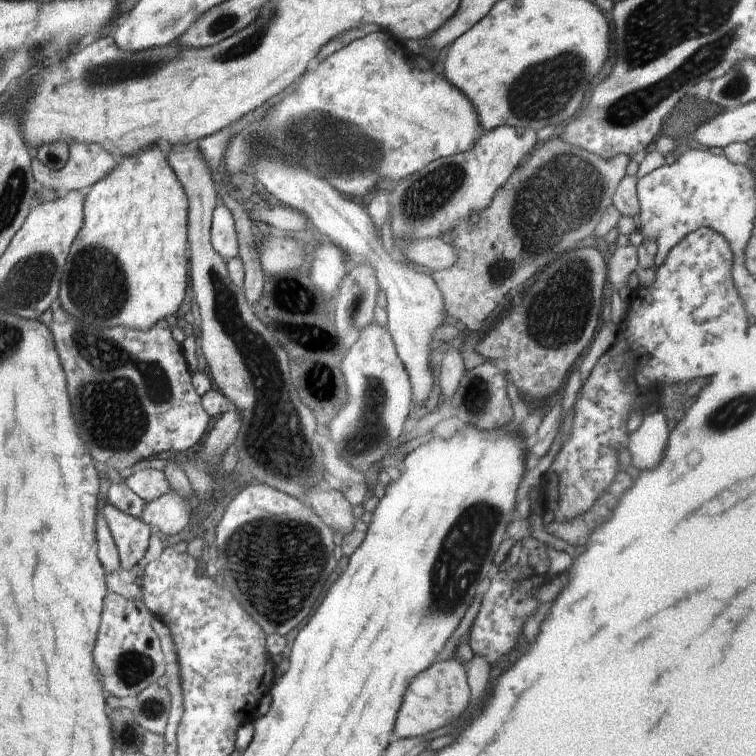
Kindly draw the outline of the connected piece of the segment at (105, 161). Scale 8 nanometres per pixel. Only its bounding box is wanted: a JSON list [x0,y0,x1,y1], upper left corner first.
[32,142,116,196]

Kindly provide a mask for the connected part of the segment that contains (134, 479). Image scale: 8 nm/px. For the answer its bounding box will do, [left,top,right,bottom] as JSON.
[125,468,171,502]

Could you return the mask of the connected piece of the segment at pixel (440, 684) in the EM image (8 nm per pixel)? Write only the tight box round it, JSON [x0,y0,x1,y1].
[393,659,470,738]

